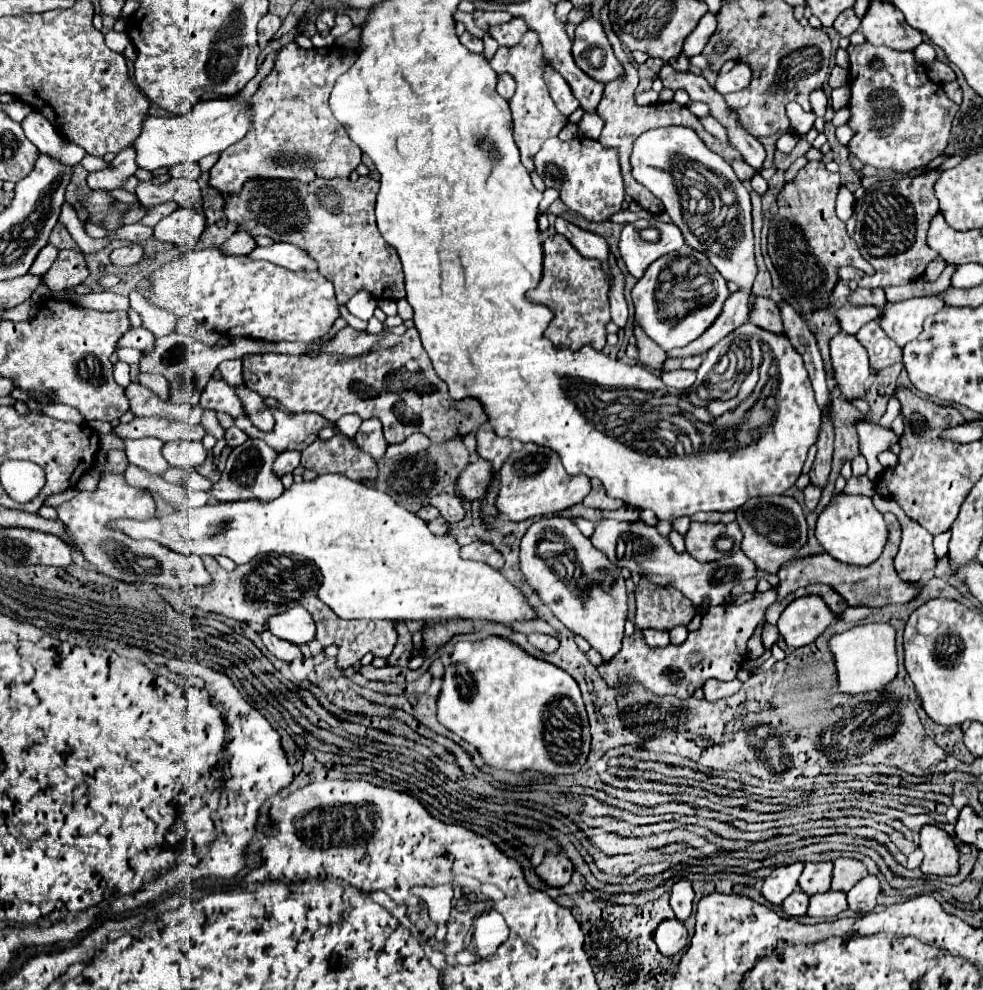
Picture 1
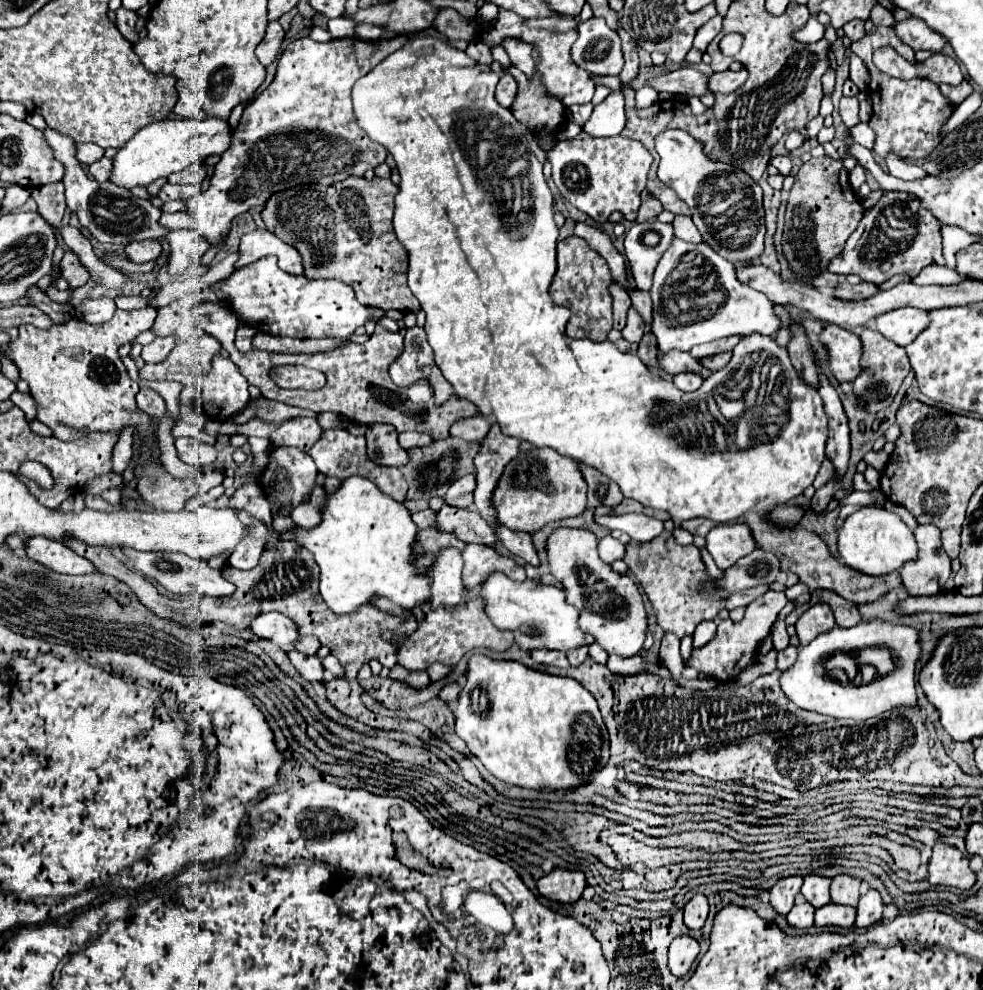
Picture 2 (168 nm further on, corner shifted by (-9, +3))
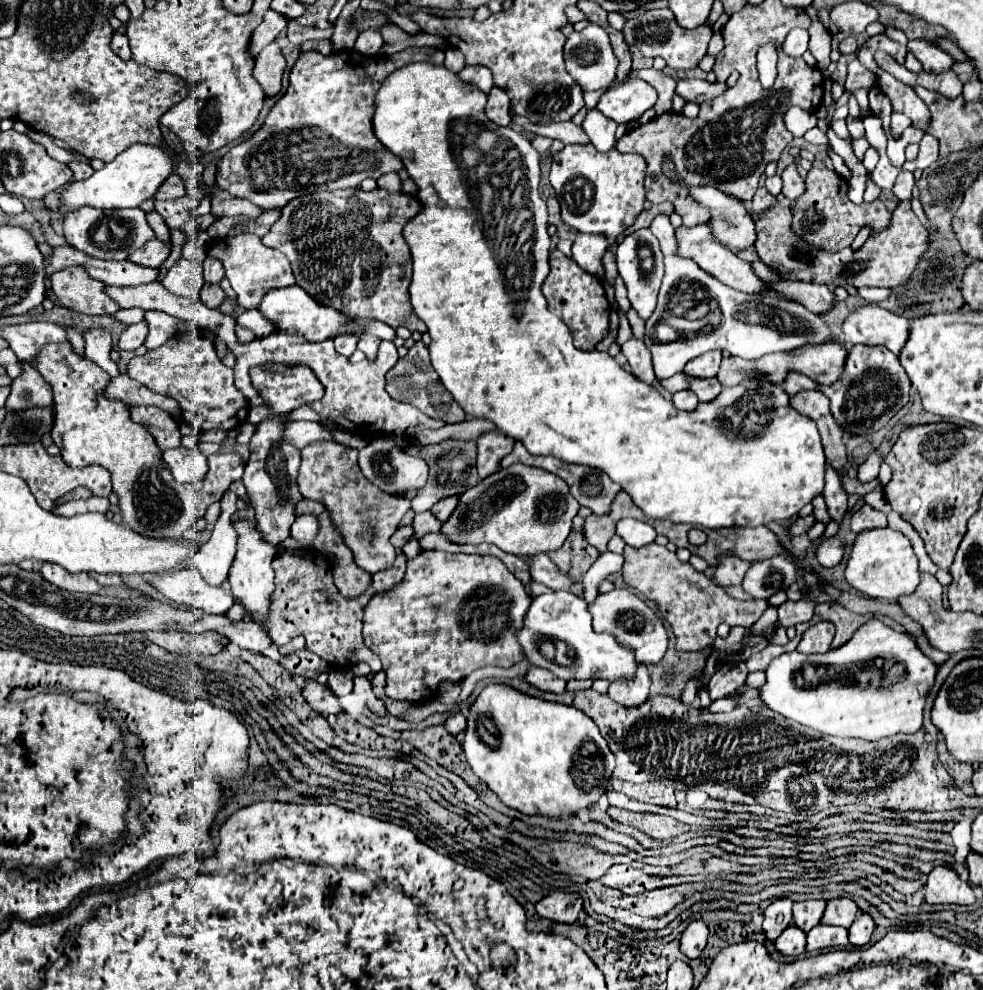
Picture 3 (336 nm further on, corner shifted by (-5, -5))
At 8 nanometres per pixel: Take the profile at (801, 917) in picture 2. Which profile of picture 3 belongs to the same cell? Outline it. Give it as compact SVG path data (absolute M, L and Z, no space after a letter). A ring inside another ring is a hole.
M791 925L787 927L785 933L779 935L779 939L775 941L775 947L785 957L799 957L805 953L805 933L795 925Z

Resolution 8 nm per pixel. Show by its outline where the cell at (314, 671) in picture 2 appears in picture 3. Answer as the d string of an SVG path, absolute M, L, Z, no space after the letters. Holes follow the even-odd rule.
M307 681L303 695L305 695L305 701L311 705L311 709L315 709L321 715L339 715L341 713L337 697L325 685L319 685L317 681Z

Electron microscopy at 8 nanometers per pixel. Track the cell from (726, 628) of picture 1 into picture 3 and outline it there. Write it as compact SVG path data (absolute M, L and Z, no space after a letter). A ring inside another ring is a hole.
M769 607L769 609L761 615L761 619L753 625L751 633L753 633L753 635L761 635L763 629L767 629L767 627L771 627L771 625L775 625L775 623L777 623L777 607Z

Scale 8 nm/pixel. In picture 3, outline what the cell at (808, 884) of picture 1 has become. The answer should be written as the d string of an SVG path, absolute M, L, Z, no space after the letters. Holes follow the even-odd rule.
M799 901L793 903L793 925L801 931L809 933L815 925L819 925L819 919L823 917L825 901Z

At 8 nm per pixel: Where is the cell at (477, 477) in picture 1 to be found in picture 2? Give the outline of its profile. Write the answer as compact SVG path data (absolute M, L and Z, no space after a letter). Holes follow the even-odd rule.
M473 473L461 477L459 481L455 481L455 483L449 487L449 491L447 491L447 495L445 495L445 503L447 503L447 505L453 505L453 507L463 507L463 509L471 507L471 505L473 505L475 485L477 485L477 483L475 483L475 475L473 475Z

